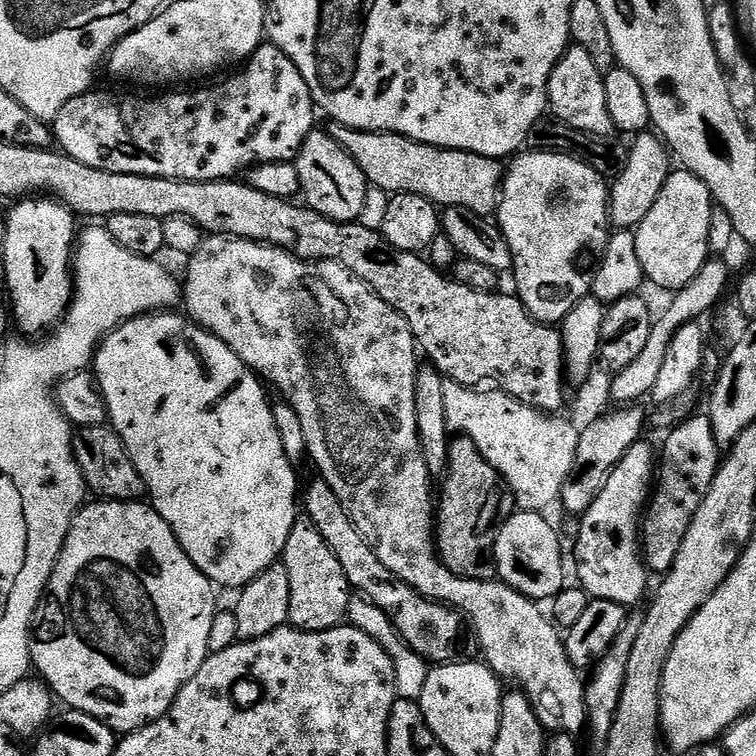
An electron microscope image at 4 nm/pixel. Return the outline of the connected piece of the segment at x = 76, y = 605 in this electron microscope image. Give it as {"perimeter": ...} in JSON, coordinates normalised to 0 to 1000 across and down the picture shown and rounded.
{"perimeter":[[[134,661],[127,667],[112,665],[104,680],[95,687],[93,701],[87,706],[85,726],[79,730],[77,743],[63,766],[63,779],[58,783],[57,795],[42,821],[42,848],[40,849],[40,865],[42,866],[41,882],[50,888],[52,898],[57,899],[69,913],[69,919],[79,926],[91,938],[102,942],[112,942],[124,950],[130,950],[140,960],[146,960],[156,971],[181,968],[184,963],[193,962],[198,955],[214,950],[222,944],[230,923],[262,892],[267,876],[275,869],[275,848],[278,828],[288,808],[283,774],[274,762],[251,743],[246,728],[235,717],[230,701],[210,680],[202,675],[200,665],[181,664],[177,661]]]}

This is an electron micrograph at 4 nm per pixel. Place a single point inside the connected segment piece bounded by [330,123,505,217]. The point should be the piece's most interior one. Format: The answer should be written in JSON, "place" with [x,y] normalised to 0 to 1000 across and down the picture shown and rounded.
{"place":[593,235]}

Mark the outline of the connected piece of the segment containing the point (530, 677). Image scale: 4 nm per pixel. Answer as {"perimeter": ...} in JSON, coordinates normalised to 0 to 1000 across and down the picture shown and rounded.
{"perimeter":[[[276,311],[265,323],[265,328],[255,339],[247,345],[249,349],[249,366],[242,366],[241,370],[241,402],[246,409],[247,417],[253,422],[258,423],[265,433],[272,435],[275,439],[282,439],[294,452],[299,452],[299,458],[304,458],[304,463],[310,463],[310,468],[315,468],[315,474],[320,474],[323,483],[340,497],[348,500],[356,509],[361,508],[368,517],[372,519],[374,528],[384,537],[389,537],[389,544],[394,546],[394,554],[399,558],[399,574],[405,579],[405,590],[407,591],[407,603],[410,608],[418,612],[422,634],[426,634],[434,639],[437,648],[442,648],[442,653],[447,653],[447,664],[452,664],[452,669],[458,669],[458,680],[463,680],[463,690],[471,697],[476,705],[487,714],[487,721],[495,728],[495,733],[500,733],[500,738],[505,738],[505,749],[511,749],[521,759],[526,759],[526,765],[534,772],[541,772],[549,783],[556,783],[562,788],[565,794],[574,794],[578,799],[591,799],[593,803],[603,806],[604,810],[612,812],[622,821],[623,835],[627,837],[627,847],[635,851],[635,857],[640,861],[639,872],[643,874],[647,884],[656,890],[657,894],[665,897],[668,901],[684,899],[687,914],[694,915],[701,923],[701,929],[706,934],[706,944],[712,944],[712,955],[717,955],[721,970],[734,971],[737,968],[755,968],[758,971],[767,971],[774,967],[778,956],[778,940],[775,939],[775,923],[772,922],[772,907],[775,903],[774,896],[770,893],[769,885],[762,884],[754,876],[751,869],[751,861],[746,858],[747,843],[743,840],[742,832],[737,831],[734,824],[722,813],[713,798],[706,794],[698,792],[697,788],[692,788],[685,780],[680,780],[673,772],[668,772],[665,767],[657,765],[655,767],[623,767],[622,765],[611,765],[606,759],[601,759],[595,754],[590,754],[590,749],[582,742],[581,733],[577,731],[577,710],[574,708],[574,651],[571,656],[571,640],[574,640],[573,631],[567,630],[563,622],[563,606],[558,606],[558,590],[556,589],[556,581],[553,579],[553,552],[548,549],[548,511],[550,509],[550,495],[556,491],[558,481],[557,478],[550,478],[553,472],[553,456],[548,442],[542,437],[542,431],[537,426],[537,421],[532,421],[532,415],[526,410],[521,410],[521,405],[516,405],[501,389],[492,382],[488,376],[474,369],[463,357],[458,357],[450,349],[446,349],[442,344],[419,344],[417,347],[409,347],[405,344],[396,344],[393,339],[386,337],[385,333],[378,333],[373,328],[362,328],[358,323],[337,323],[333,317],[315,317],[304,312],[283,312]]]}

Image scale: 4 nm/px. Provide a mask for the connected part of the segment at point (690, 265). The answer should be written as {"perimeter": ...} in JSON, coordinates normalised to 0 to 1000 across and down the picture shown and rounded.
{"perimeter":[[[890,225],[881,235],[881,246],[876,246],[876,257],[870,257],[870,267],[865,267],[860,283],[849,288],[849,294],[839,303],[844,320],[844,343],[849,347],[849,357],[856,374],[869,376],[873,381],[897,384],[913,373],[929,357],[929,352],[939,343],[937,316],[939,315],[939,283],[944,266],[934,241],[909,225]]]}

